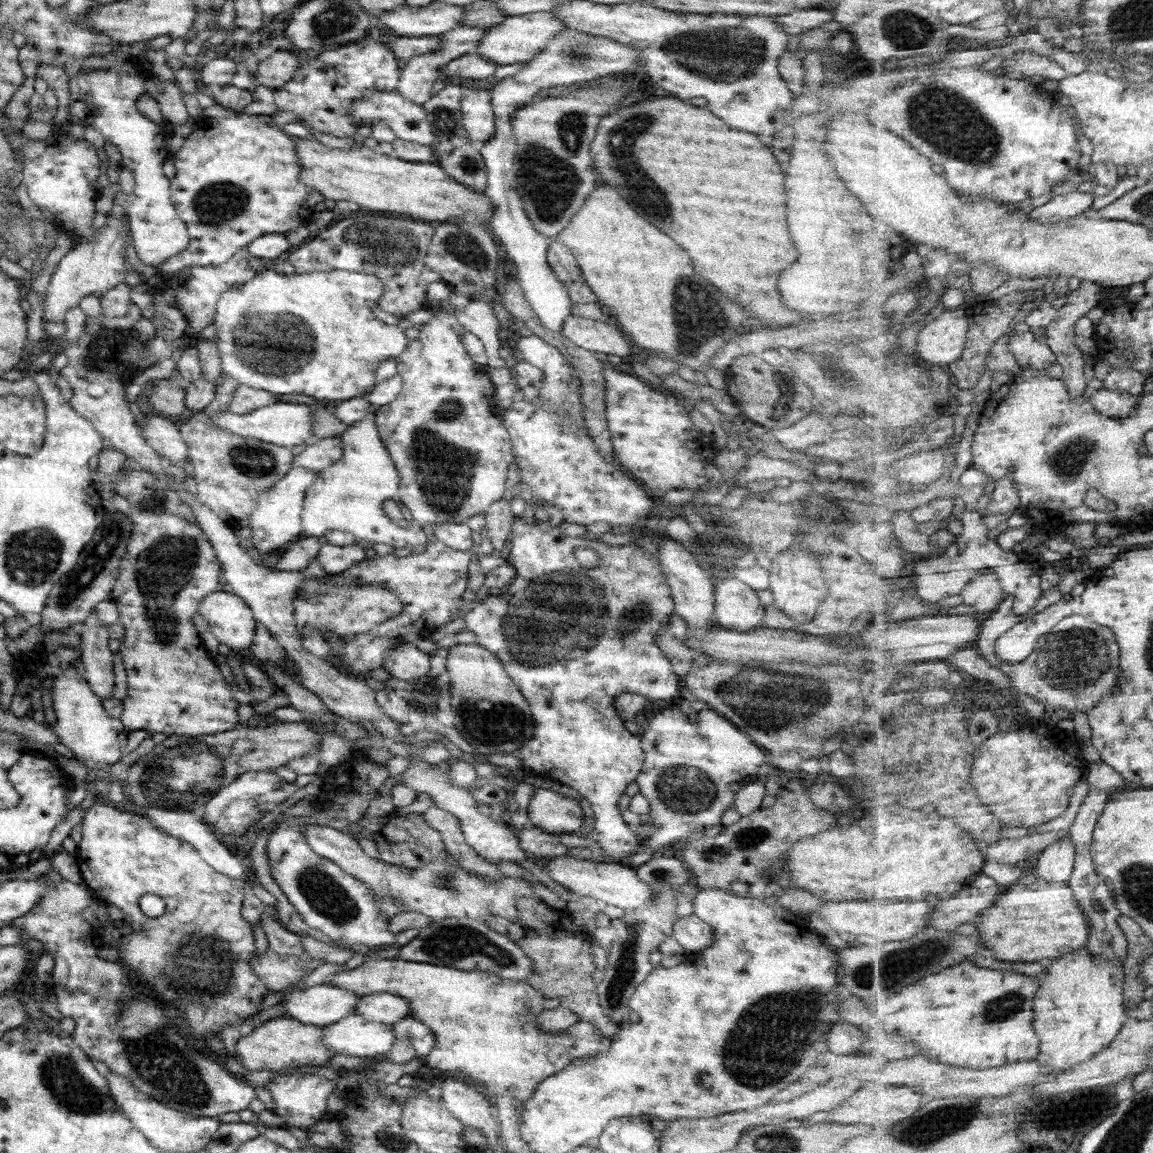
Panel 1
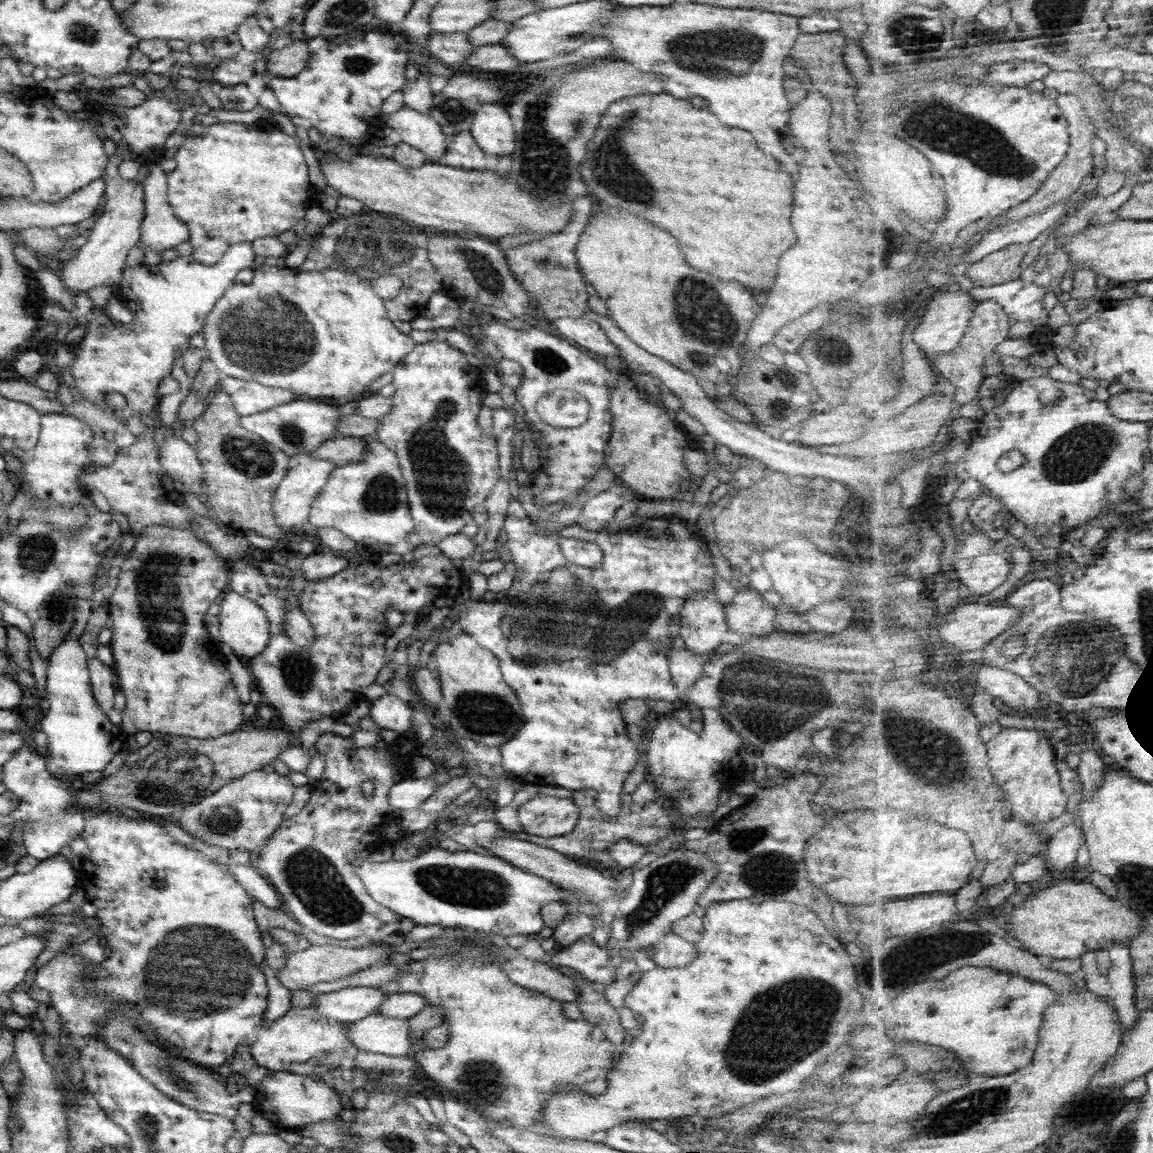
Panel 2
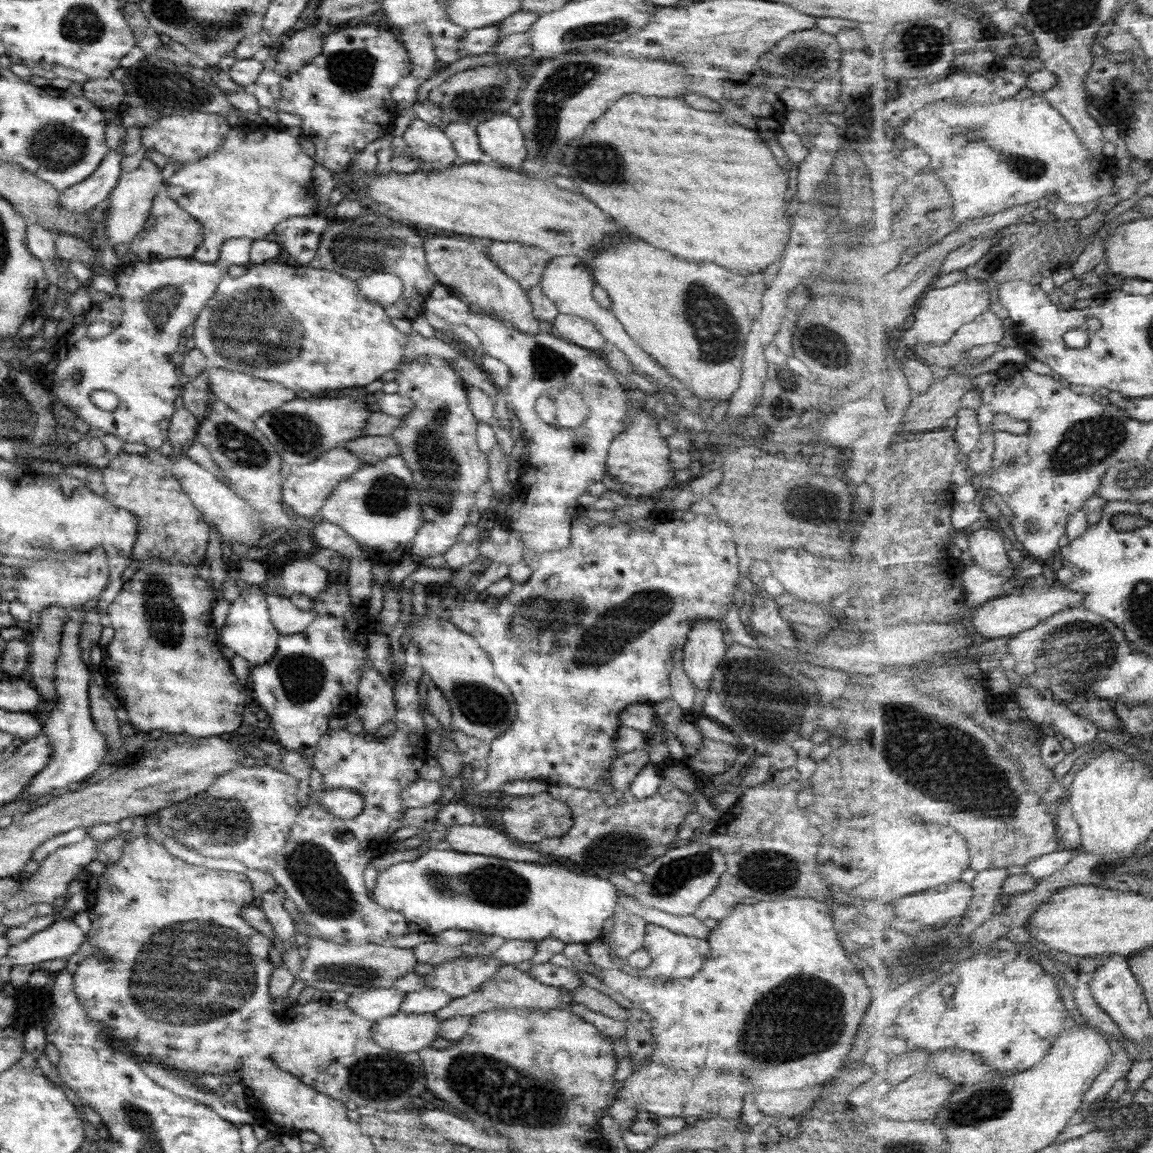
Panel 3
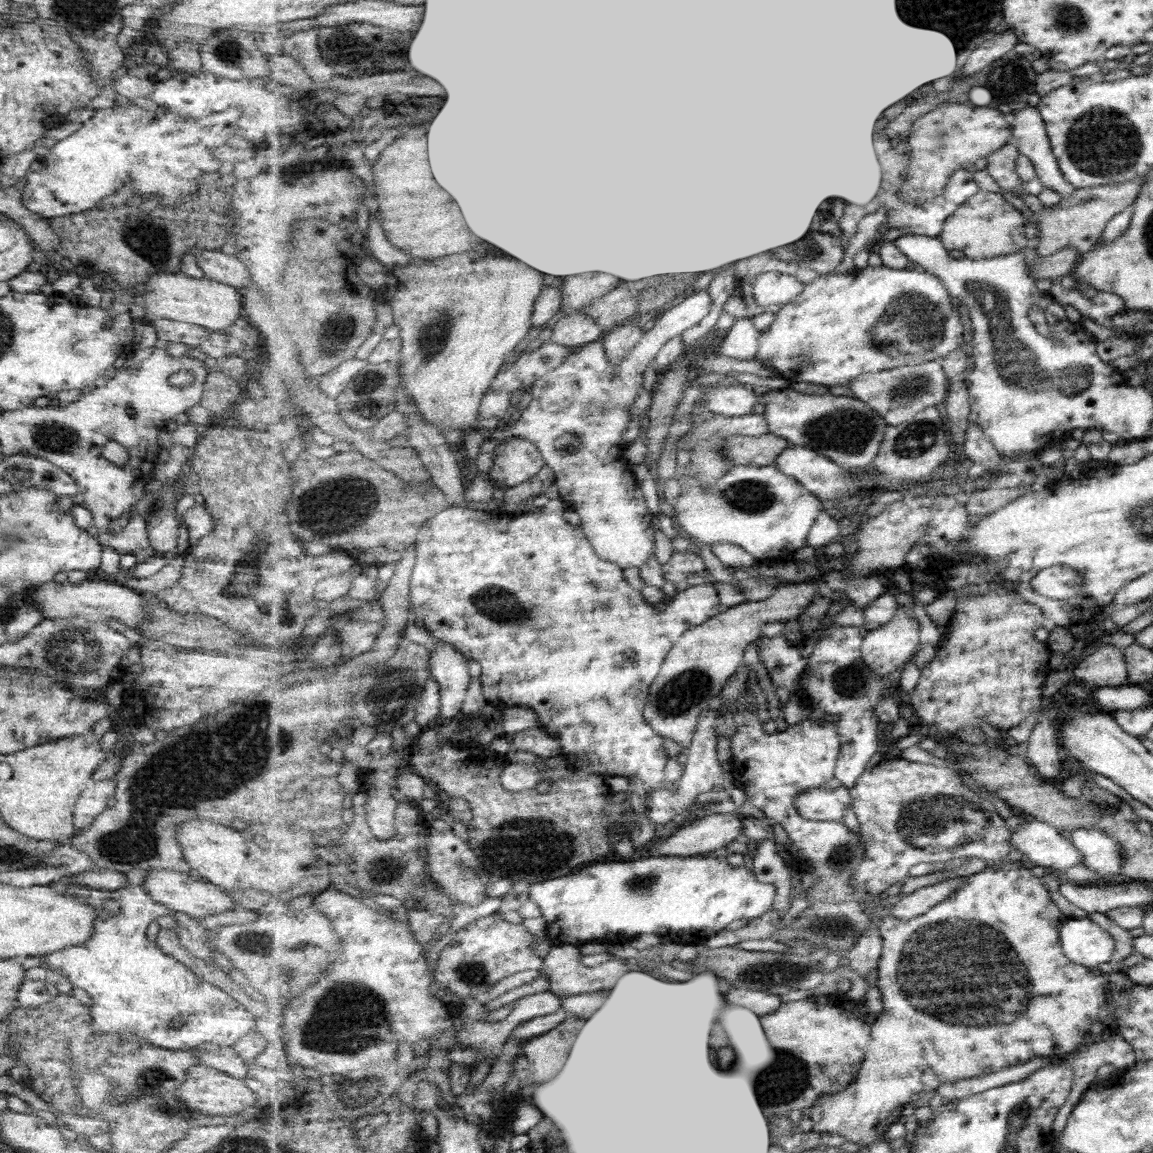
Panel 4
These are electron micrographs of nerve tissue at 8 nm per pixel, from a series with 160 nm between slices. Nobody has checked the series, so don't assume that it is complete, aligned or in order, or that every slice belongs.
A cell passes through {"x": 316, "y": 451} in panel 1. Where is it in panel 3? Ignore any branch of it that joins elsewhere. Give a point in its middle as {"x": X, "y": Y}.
{"x": 371, "y": 449}

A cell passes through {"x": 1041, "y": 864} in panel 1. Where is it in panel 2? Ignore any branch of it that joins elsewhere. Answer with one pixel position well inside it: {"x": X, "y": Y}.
{"x": 1061, "y": 850}

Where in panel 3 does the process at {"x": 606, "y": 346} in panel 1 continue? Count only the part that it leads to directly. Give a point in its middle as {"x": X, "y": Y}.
{"x": 574, "y": 330}

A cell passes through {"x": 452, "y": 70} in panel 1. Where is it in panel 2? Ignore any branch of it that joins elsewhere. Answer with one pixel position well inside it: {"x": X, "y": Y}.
{"x": 494, "y": 59}

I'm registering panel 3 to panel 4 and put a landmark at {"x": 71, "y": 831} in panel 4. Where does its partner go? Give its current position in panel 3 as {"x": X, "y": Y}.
{"x": 1081, "y": 831}

